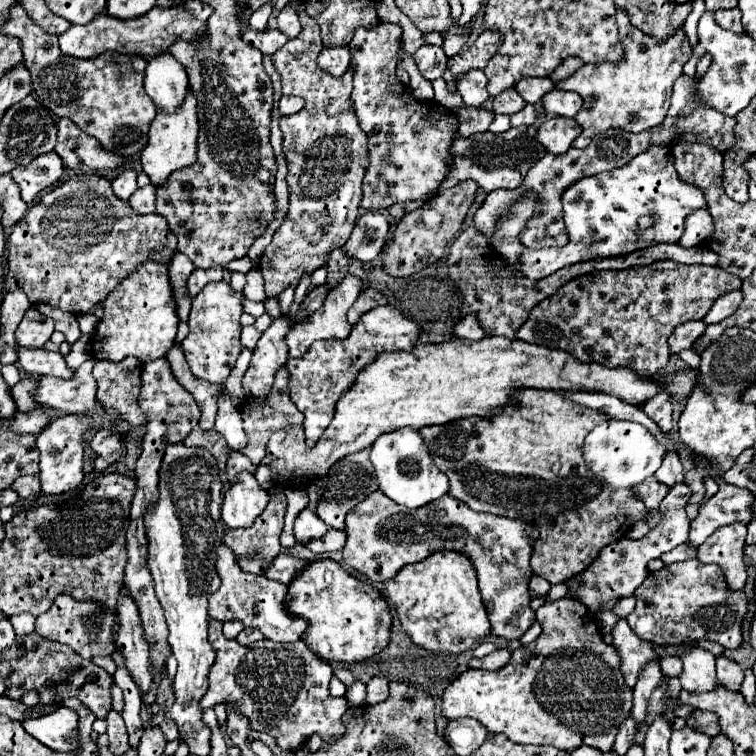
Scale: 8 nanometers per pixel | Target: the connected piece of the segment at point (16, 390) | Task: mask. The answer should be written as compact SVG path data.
M22 378L14 388L12 388L12 398L18 406L18 410L34 410L34 406L42 406L34 402L34 386L38 380L34 378Z

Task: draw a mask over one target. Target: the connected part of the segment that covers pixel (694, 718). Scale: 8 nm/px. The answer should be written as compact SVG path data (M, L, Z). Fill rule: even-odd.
M694 710L694 712L688 716L686 724L688 724L690 728L698 730L698 732L708 734L708 736L716 736L716 734L720 734L718 718L716 718L714 714L710 714L710 712L706 714L706 712L698 712L698 710Z

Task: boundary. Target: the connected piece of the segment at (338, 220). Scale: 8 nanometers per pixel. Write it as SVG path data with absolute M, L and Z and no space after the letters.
M304 6L298 10L302 30L298 38L290 38L274 56L274 68L282 78L282 94L284 96L302 96L306 100L304 110L292 116L280 118L280 130L282 130L282 152L288 164L288 188L290 188L290 208L282 222L282 226L274 232L272 242L266 248L266 256L260 258L258 270L264 276L264 290L268 296L278 296L286 286L296 286L300 276L304 272L314 272L328 260L328 252L344 246L354 222L358 218L360 198L362 198L362 178L368 168L368 136L360 128L356 114L352 110L350 92L352 92L352 72L346 72L340 78L332 78L330 74L322 72L316 66L316 58L322 50L320 40L320 26L304 12Z

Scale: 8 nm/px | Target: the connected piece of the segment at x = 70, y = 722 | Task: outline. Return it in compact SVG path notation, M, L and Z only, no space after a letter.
M60 706L54 712L38 718L26 718L22 720L22 726L28 734L32 734L38 742L50 746L52 750L68 752L78 748L78 716L66 706Z

